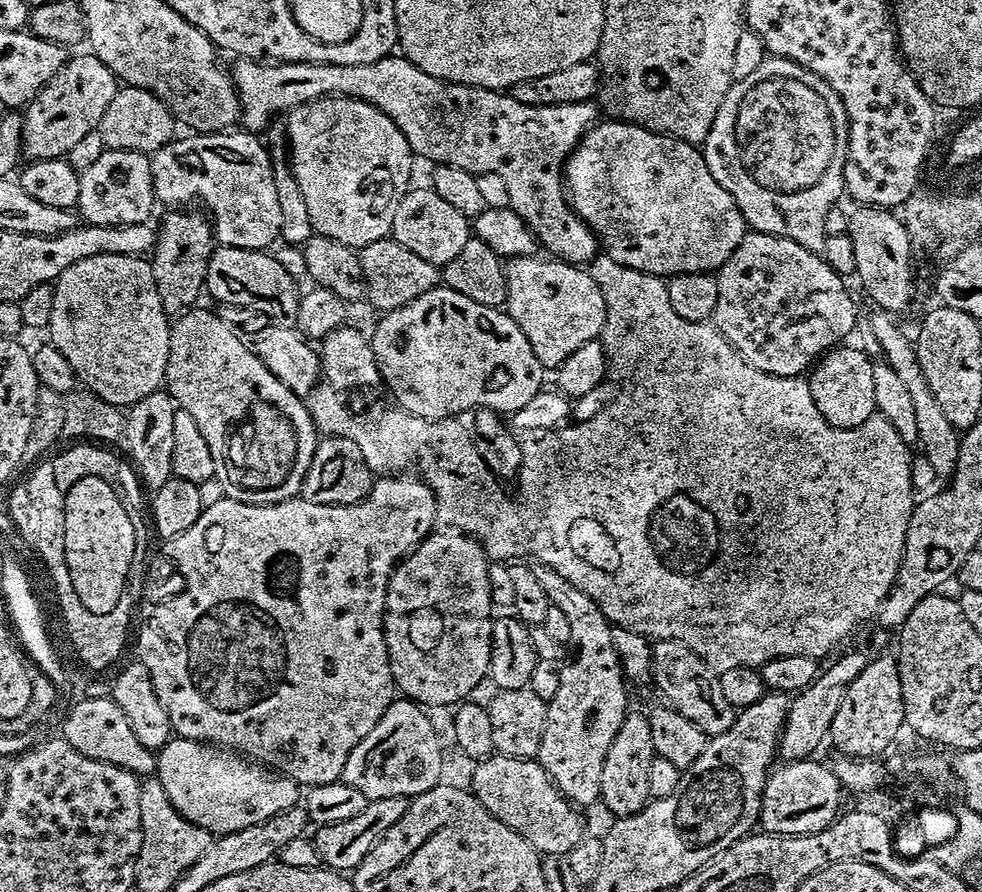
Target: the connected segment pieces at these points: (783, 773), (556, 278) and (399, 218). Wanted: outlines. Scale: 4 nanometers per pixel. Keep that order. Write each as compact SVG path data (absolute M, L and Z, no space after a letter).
M819 759L794 760L785 763L784 768L777 767L769 775L767 783L763 785L764 797L760 800L760 824L769 836L813 836L826 831L831 824L836 823L841 815L840 792L842 785L835 771L824 764L819 764Z
M522 256L519 260L507 261L506 311L514 322L518 322L530 346L534 346L541 366L546 370L558 370L570 354L599 339L608 328L608 303L591 271L552 258L540 259Z
M413 187L402 198L398 206L398 214L394 214L394 226L391 239L397 240L410 254L418 254L430 262L435 268L443 270L447 264L454 262L458 254L466 247L466 242L473 239L474 228L469 217L463 216L450 202L438 198L431 187Z

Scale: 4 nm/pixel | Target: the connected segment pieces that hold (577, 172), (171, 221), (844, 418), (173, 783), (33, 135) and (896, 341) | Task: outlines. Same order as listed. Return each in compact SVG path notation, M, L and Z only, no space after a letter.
M616 122L592 129L566 165L566 188L576 215L596 233L608 250L607 259L624 268L671 278L695 272L719 273L749 235L739 206L710 174L704 153L695 143L649 130L635 122Z
M172 210L164 220L164 225L159 225L158 235L156 238L156 250L151 253L150 263L152 273L158 282L158 294L162 298L162 306L166 310L169 318L179 318L192 311L201 303L200 295L203 297L206 292L208 282L208 263L212 253L218 247L218 241L214 235L214 229L203 215L187 216L187 211Z
M837 346L811 369L807 377L814 406L831 428L860 428L876 415L878 390L874 390L876 364L860 348Z
M169 740L168 745L158 753L158 778L172 805L194 826L211 832L216 838L229 836L250 826L258 826L278 814L297 807L302 800L301 785L295 784L288 777L281 776L271 768L265 768L231 750L211 744L199 744L197 740Z
M91 54L73 55L61 72L27 105L25 112L28 113L23 113L23 155L29 161L67 157L68 152L74 150L82 138L86 138L86 134L99 129L117 91L116 75L98 57Z
M875 306L869 307L868 324L872 327L872 336L880 343L880 348L884 351L883 359L889 368L898 374L903 384L908 387L908 391L914 402L914 414L918 418L918 434L920 444L924 448L924 456L928 459L928 464L932 467L932 472L936 476L941 476L944 482L951 481L956 475L958 458L960 457L961 433L942 414L942 406L938 406L938 398L934 398L934 390L930 390L930 382L926 382L924 367L920 361L920 355L916 352L916 344L900 329L900 324L893 313L885 308Z

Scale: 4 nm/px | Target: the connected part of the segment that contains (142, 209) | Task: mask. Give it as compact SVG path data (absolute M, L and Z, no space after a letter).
M109 152L90 166L90 170L80 173L80 203L78 211L85 221L94 228L117 228L118 226L138 226L147 224L153 218L152 211L158 208L151 159L143 152Z

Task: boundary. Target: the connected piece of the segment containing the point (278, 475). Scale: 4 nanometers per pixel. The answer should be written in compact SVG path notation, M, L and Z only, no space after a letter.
M250 394L246 396L246 400L250 402L246 404L244 414L240 416L244 418L244 436L236 440L232 436L238 434L238 418L230 420L226 426L230 456L232 456L232 462L228 462L228 470L230 470L230 482L234 482L234 490L238 490L238 482L240 482L241 493L261 492L268 489L268 486L280 484L286 478L294 460L296 440L290 424L284 420L282 408L276 402L264 400L260 396L250 396Z

